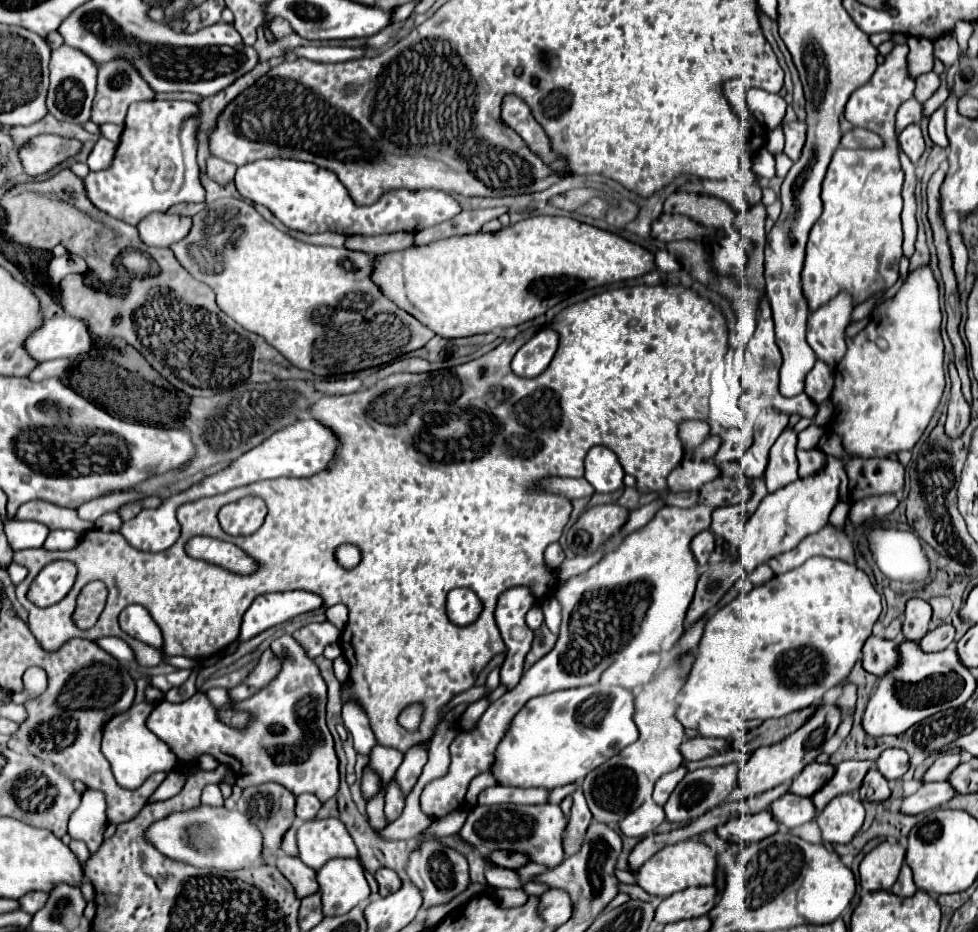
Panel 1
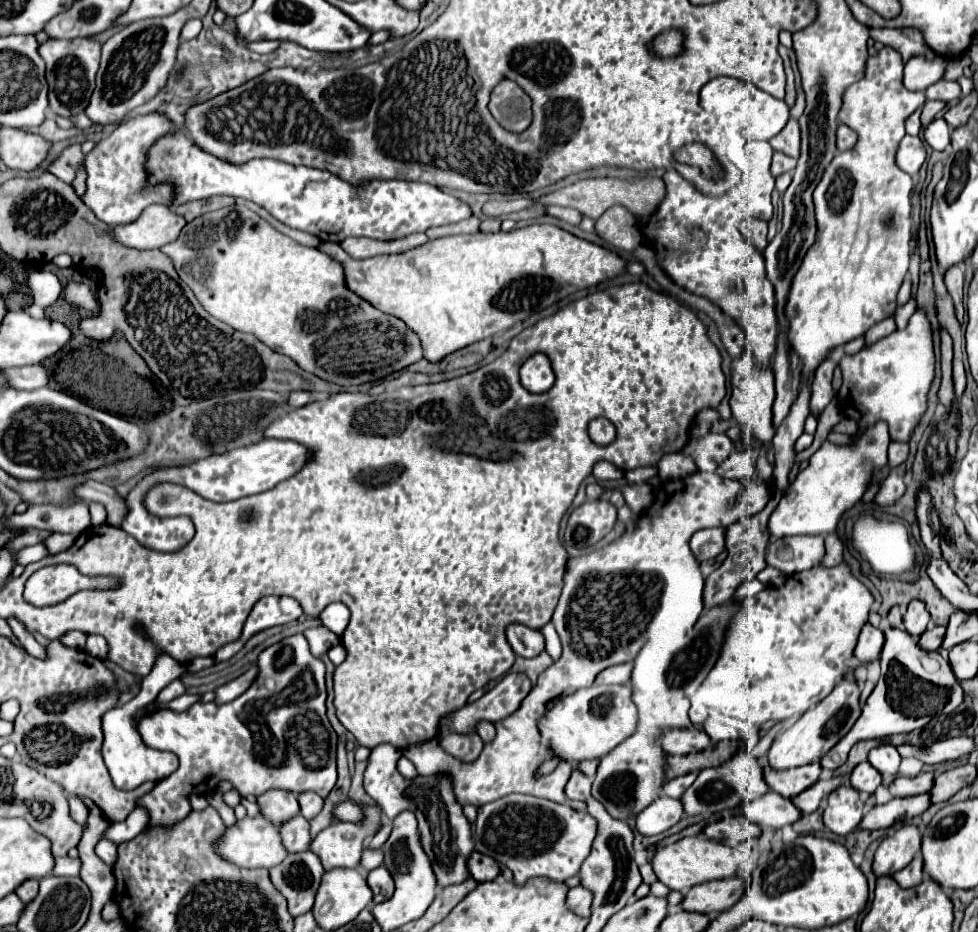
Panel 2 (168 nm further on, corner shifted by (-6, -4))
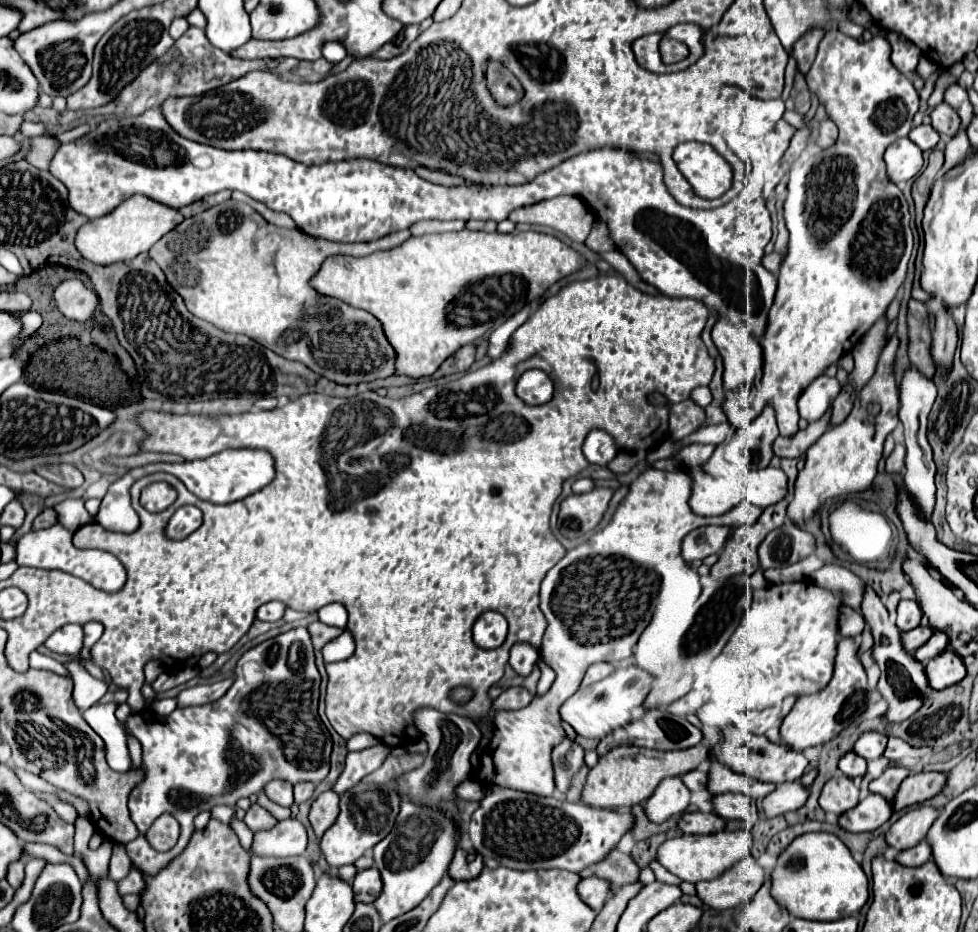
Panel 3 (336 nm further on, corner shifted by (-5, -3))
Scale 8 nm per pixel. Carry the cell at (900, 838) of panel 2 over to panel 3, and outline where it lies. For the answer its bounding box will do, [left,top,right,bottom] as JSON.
[885,807,937,853]

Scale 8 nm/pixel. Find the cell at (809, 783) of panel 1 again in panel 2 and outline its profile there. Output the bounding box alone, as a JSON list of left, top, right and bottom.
[764,764,820,798]

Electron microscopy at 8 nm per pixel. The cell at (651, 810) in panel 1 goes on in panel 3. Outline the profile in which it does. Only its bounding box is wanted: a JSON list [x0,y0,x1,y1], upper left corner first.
[645,779,691,823]

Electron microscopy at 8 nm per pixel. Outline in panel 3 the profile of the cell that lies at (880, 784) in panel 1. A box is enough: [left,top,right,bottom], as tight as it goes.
[839,751,867,779]

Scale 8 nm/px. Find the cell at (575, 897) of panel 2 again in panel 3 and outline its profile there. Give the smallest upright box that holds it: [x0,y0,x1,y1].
[577,877,609,911]

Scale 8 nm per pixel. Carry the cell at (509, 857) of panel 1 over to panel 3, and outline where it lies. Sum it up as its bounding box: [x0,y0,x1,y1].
[449,847,485,881]

